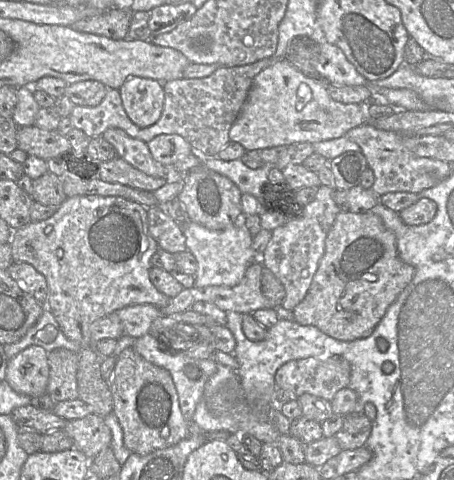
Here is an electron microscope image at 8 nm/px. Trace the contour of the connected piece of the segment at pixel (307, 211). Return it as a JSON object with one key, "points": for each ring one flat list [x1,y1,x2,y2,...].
{"points":[[321,185,314,200,304,206,297,217,289,217,282,226,272,231,271,240,262,256,259,258,263,267,271,270,285,288,285,299,282,307,293,309,306,296,319,262,325,251,325,240,340,209,333,200,336,189]]}

